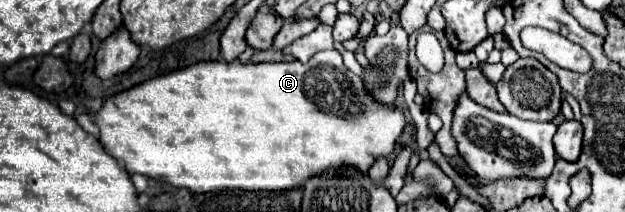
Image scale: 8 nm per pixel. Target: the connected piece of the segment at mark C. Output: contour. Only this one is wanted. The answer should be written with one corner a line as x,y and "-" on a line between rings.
322,50
316,56
312,56
312,60
306,64
302,64
298,60
278,62
278,64
276,62
272,62
272,64
240,64
236,60
232,64
226,64
226,62
218,60
218,62
198,62
194,66
156,76
152,80
142,82
140,86
134,86
126,92
110,96
104,102
102,110
96,114
96,126
100,128
100,144
118,162
124,160
124,166
128,172
138,172
138,174
144,174
148,178
162,180
174,188
186,188
192,194
208,194
208,192
218,192
218,190
228,190
228,188
240,188
240,190
252,190
252,192
258,192
258,190
280,192
280,190
302,188
310,176
320,176
320,172
326,172
328,168
340,168
344,164
360,168
360,172
366,174
376,158
392,154
392,150
396,148
396,144
406,128
406,118
404,118
402,108
398,108
396,104
376,102
370,96
370,92
364,88
362,78
344,66
338,50

